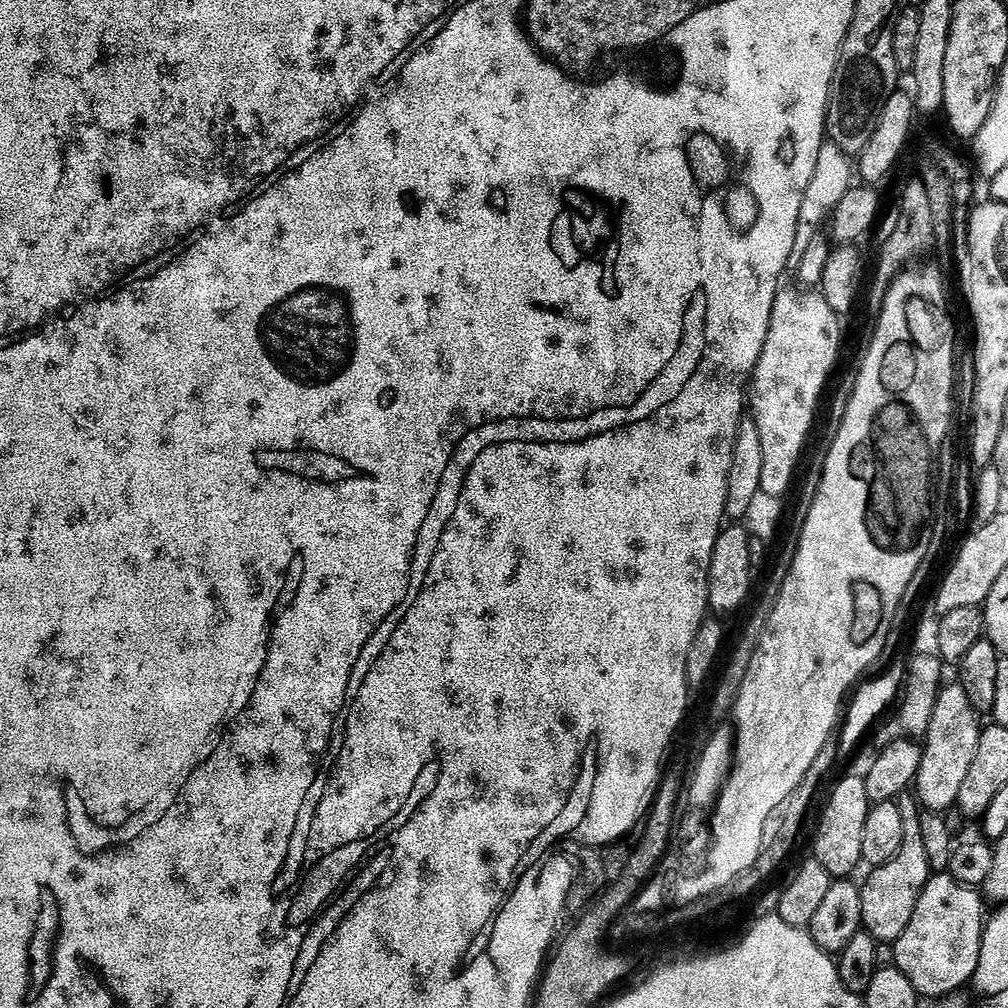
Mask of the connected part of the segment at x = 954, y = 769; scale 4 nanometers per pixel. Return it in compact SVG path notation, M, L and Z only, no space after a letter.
M959 682L945 683L941 687L936 695L934 718L930 718L930 730L922 744L922 762L914 781L915 795L927 811L944 814L948 807L951 809L955 805L958 790L962 790L962 782L978 750L982 731L980 720Z

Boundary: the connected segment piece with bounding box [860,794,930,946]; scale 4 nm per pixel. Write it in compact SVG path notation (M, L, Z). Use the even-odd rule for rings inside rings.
M905 794L899 797L902 810L902 850L890 862L873 867L868 881L863 881L860 889L862 898L862 928L869 932L875 940L889 946L895 945L897 938L910 926L910 918L914 918L914 906L918 906L918 898L928 885L930 869L926 858L926 845L922 843L922 826L920 825L921 805L917 797Z

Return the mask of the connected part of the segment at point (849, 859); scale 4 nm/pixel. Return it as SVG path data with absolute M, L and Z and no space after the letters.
M863 775L848 776L836 784L836 789L828 796L828 805L820 816L820 825L816 828L816 841L813 842L814 859L822 862L834 878L848 878L852 871L862 864L862 829L868 817L868 795Z

